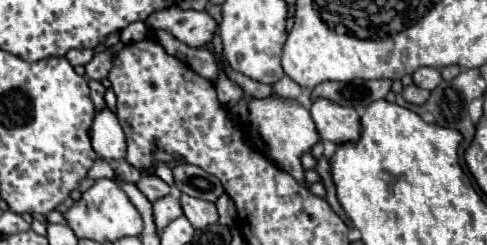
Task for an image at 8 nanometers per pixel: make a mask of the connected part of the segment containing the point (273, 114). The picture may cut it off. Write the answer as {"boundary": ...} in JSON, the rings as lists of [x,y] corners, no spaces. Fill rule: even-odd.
{"boundary":[[[270,95],[264,99],[250,99],[248,101],[248,119],[250,125],[260,133],[266,143],[266,155],[274,161],[274,165],[286,173],[290,173],[298,183],[306,185],[304,169],[300,165],[300,155],[308,153],[310,147],[320,139],[318,131],[314,129],[314,121],[310,121],[310,111],[302,107],[294,99],[286,99],[280,95]]]}

